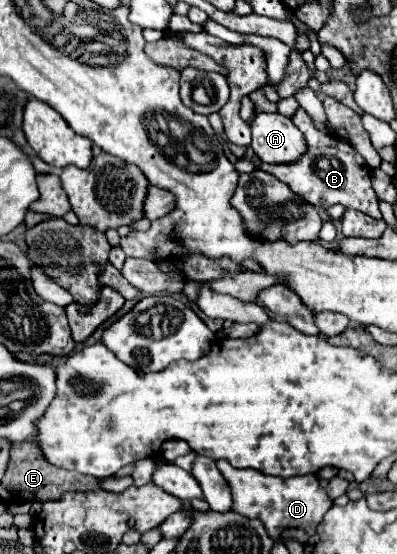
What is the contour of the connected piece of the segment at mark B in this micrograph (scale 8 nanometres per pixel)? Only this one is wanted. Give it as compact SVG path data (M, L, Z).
M299 108L299 112L293 116L293 124L307 138L307 146L309 146L307 154L293 164L261 164L261 168L267 174L277 176L297 196L301 196L303 200L307 200L309 204L313 204L317 208L343 204L347 210L359 210L375 220L381 220L377 194L371 186L371 172L369 172L369 166L363 160L363 156L357 150L339 150L337 144L341 140L335 140L329 134L319 132L303 108Z

